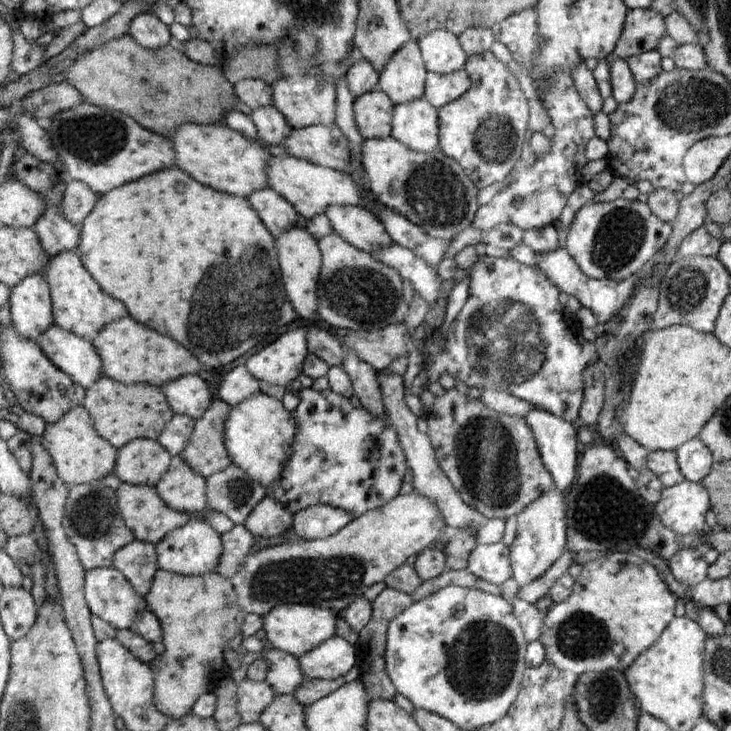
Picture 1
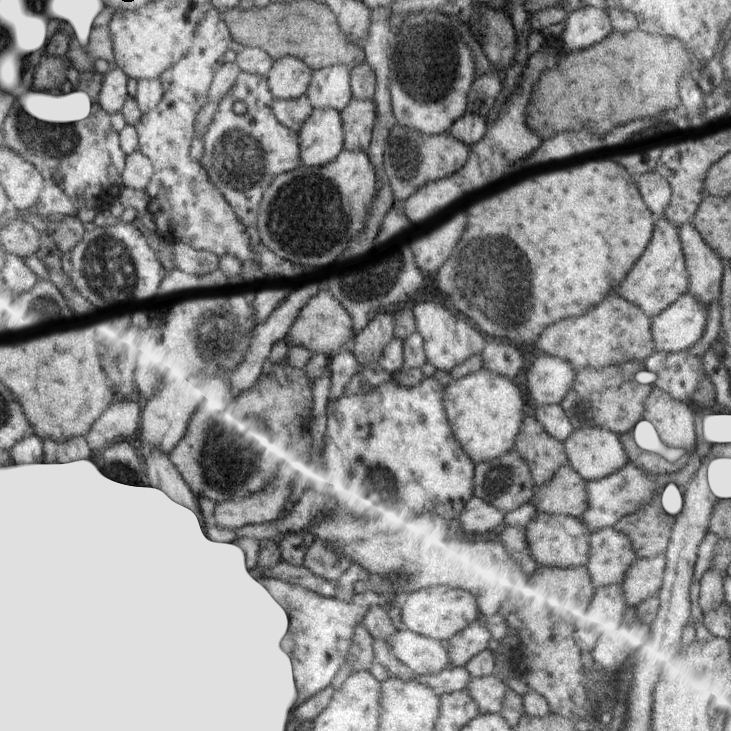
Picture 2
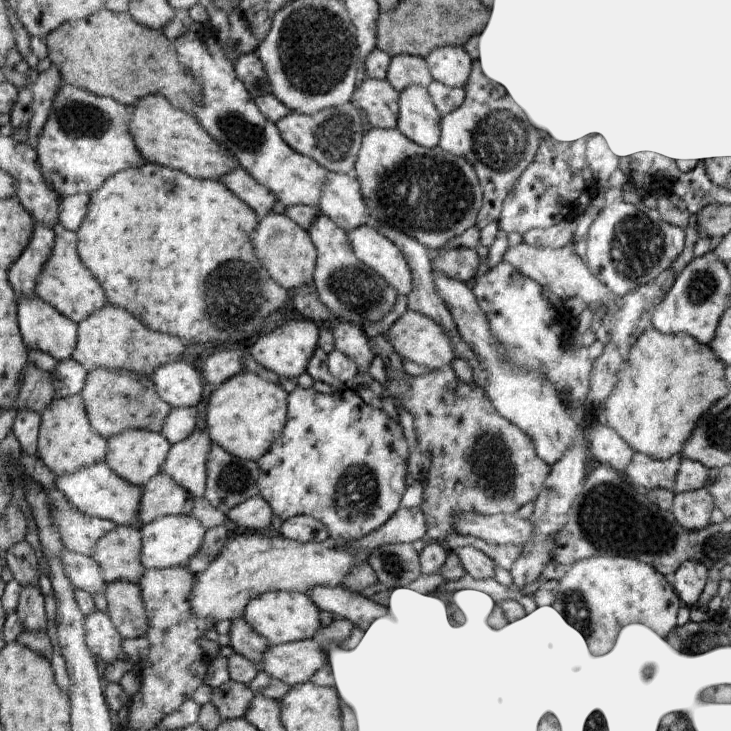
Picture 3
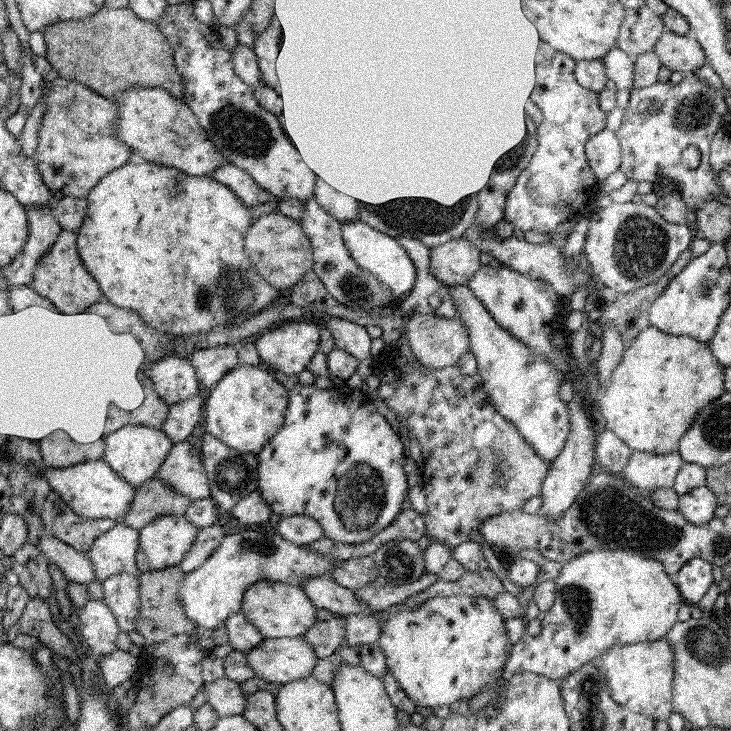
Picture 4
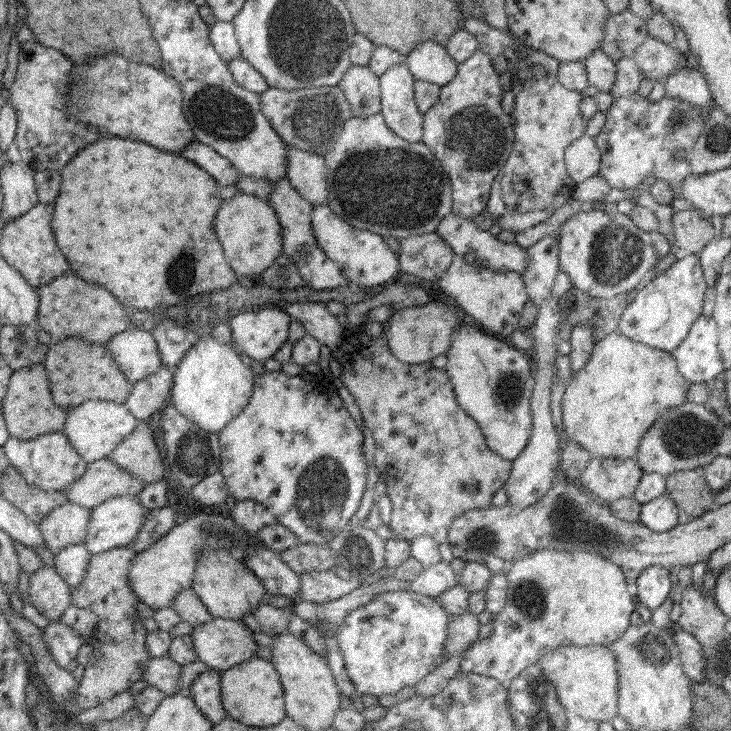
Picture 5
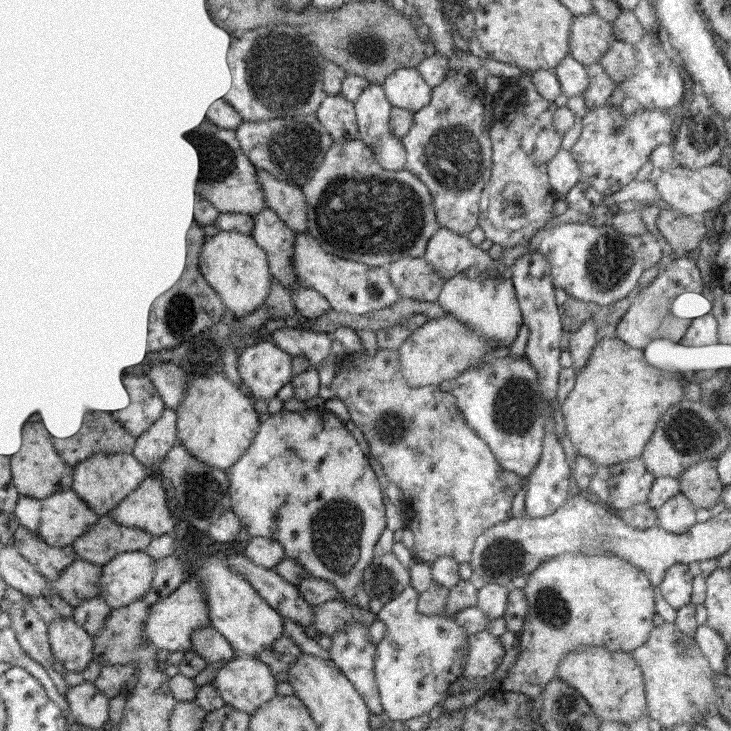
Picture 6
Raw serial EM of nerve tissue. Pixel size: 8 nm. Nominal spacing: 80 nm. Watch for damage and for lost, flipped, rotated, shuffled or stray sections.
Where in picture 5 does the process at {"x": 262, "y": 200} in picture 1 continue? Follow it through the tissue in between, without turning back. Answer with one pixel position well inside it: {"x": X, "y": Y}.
{"x": 218, "y": 167}

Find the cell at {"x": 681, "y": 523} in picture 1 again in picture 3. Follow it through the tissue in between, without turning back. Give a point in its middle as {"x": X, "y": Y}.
{"x": 695, "y": 510}

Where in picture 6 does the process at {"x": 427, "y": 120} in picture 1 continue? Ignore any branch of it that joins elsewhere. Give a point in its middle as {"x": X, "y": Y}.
{"x": 374, "y": 112}

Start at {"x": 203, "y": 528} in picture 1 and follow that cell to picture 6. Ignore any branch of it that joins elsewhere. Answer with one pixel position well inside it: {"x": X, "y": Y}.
{"x": 128, "y": 579}

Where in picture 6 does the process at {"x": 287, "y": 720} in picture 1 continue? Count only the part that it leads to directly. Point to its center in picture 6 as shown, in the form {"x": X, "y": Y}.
{"x": 235, "y": 727}

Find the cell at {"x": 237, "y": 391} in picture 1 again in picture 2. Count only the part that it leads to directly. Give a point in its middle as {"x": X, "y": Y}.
{"x": 499, "y": 358}

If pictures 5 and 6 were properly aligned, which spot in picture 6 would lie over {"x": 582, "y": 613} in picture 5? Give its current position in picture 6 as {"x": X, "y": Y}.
{"x": 606, "y": 622}

